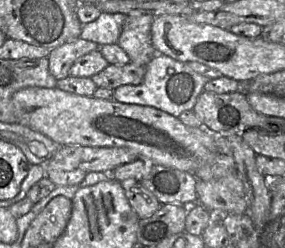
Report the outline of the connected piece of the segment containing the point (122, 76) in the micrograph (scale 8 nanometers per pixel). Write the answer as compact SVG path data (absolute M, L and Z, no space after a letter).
M127 63L124 65L109 64L101 72L93 75L91 79L98 87L114 90L122 85L139 85L146 72L144 65Z

